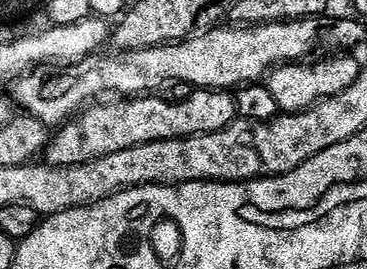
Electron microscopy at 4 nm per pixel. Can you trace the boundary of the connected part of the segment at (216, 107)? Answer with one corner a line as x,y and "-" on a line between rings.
194,89
189,94
187,99
182,99
179,103
169,103
166,99
158,99
162,97
122,97
117,101
102,101
97,105
87,106
67,119
57,134
49,140
44,151
45,162
52,167
84,165
88,161
96,161
108,157
112,153
120,153
120,149
132,149
136,145
144,145
152,141
189,139
191,135
207,135
224,129
229,123
239,118
235,96
229,90

